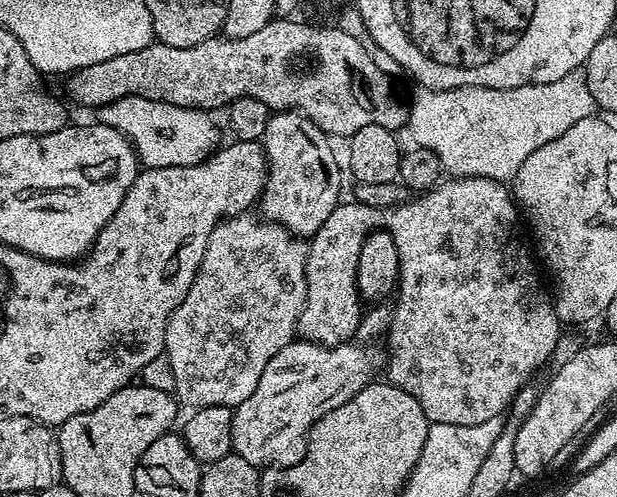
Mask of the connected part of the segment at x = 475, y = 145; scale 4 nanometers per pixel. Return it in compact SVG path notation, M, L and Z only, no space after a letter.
M577 68L555 82L528 83L515 89L487 89L485 86L453 87L436 89L418 86L409 105L409 122L412 142L431 149L440 159L442 168L452 176L486 176L502 181L512 180L519 166L547 142L561 136L576 122L590 119L596 112L594 97L587 86L586 73Z

